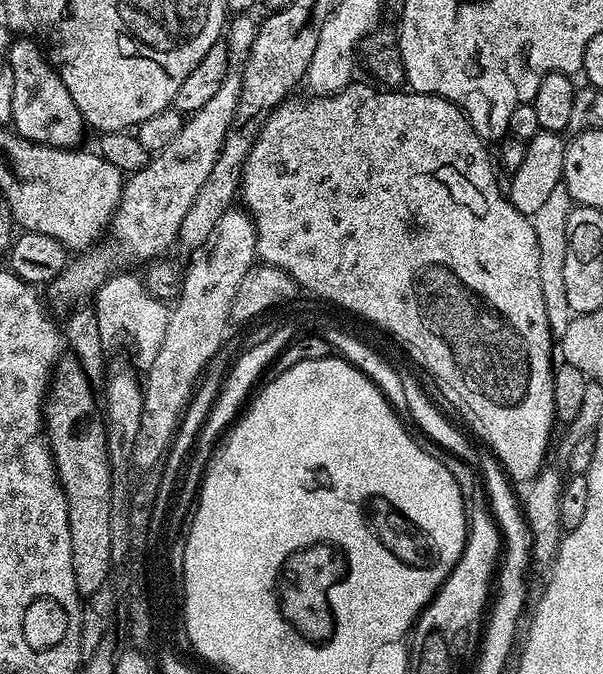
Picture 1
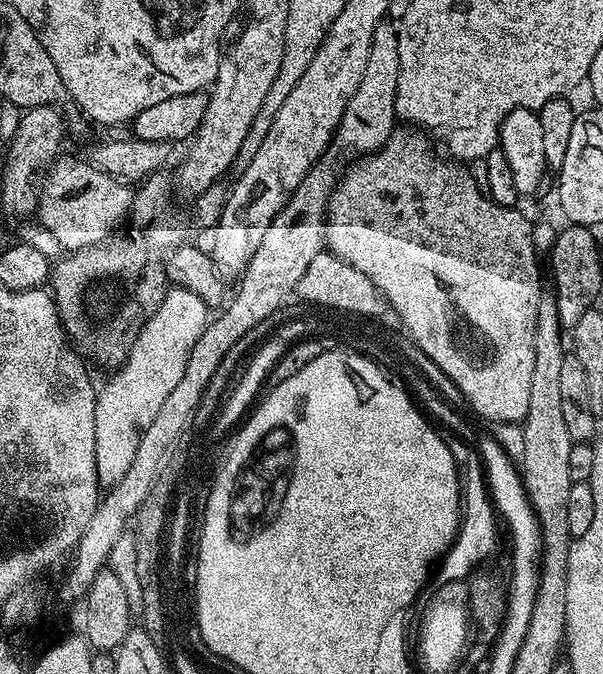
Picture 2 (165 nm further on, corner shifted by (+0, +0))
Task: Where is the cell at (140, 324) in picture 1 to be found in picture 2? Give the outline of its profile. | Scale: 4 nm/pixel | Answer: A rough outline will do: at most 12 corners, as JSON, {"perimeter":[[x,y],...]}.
{"perimeter":[[167,289],[95,404],[101,485],[130,470],[210,309]]}

